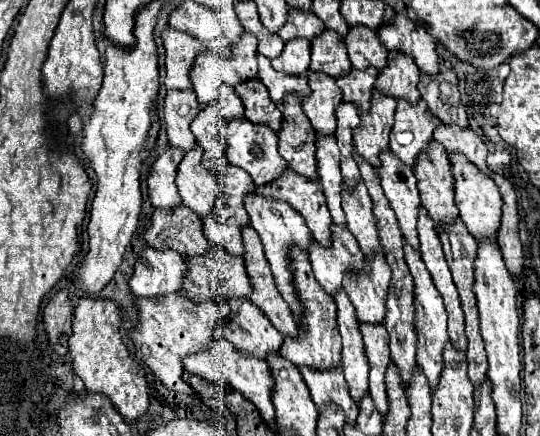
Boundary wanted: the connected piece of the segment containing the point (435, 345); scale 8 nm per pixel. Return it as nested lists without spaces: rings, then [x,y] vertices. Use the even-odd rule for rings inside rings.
[[[405,244],[405,260],[407,260],[407,266],[413,274],[413,280],[415,280],[415,310],[417,310],[417,364],[421,366],[427,382],[429,382],[429,388],[431,388],[431,394],[435,394],[437,386],[439,386],[439,378],[441,378],[441,372],[443,372],[443,350],[449,342],[449,336],[447,336],[447,312],[443,308],[443,300],[429,276],[429,270],[425,268],[423,260],[421,260],[421,254],[413,248],[409,248],[409,244]]]

